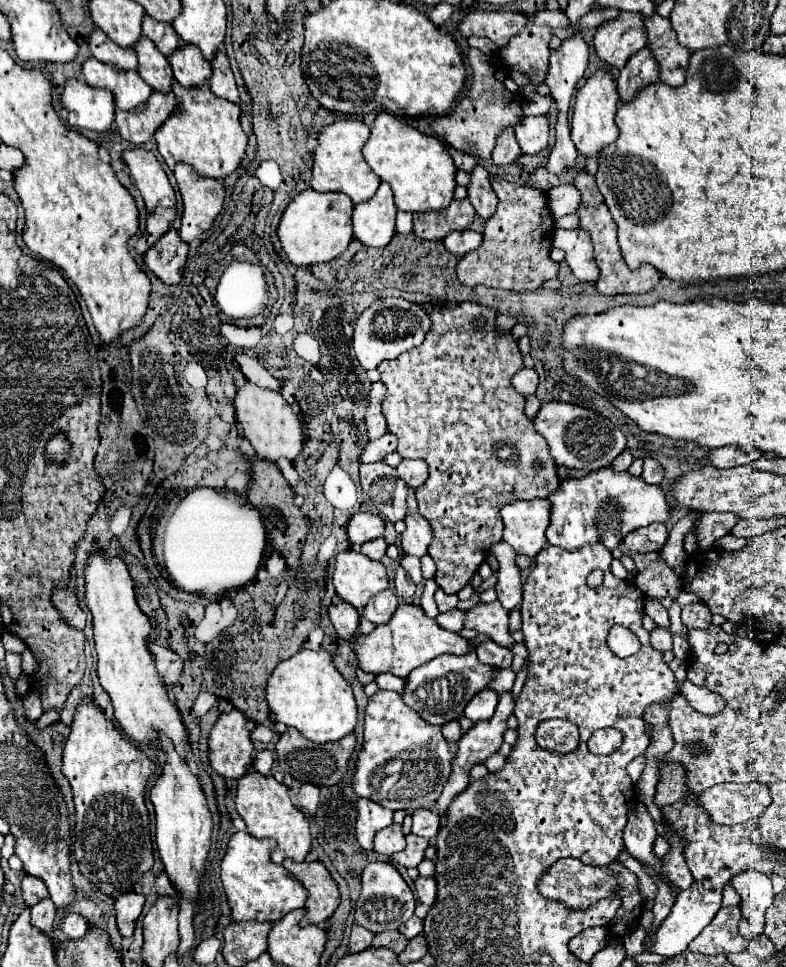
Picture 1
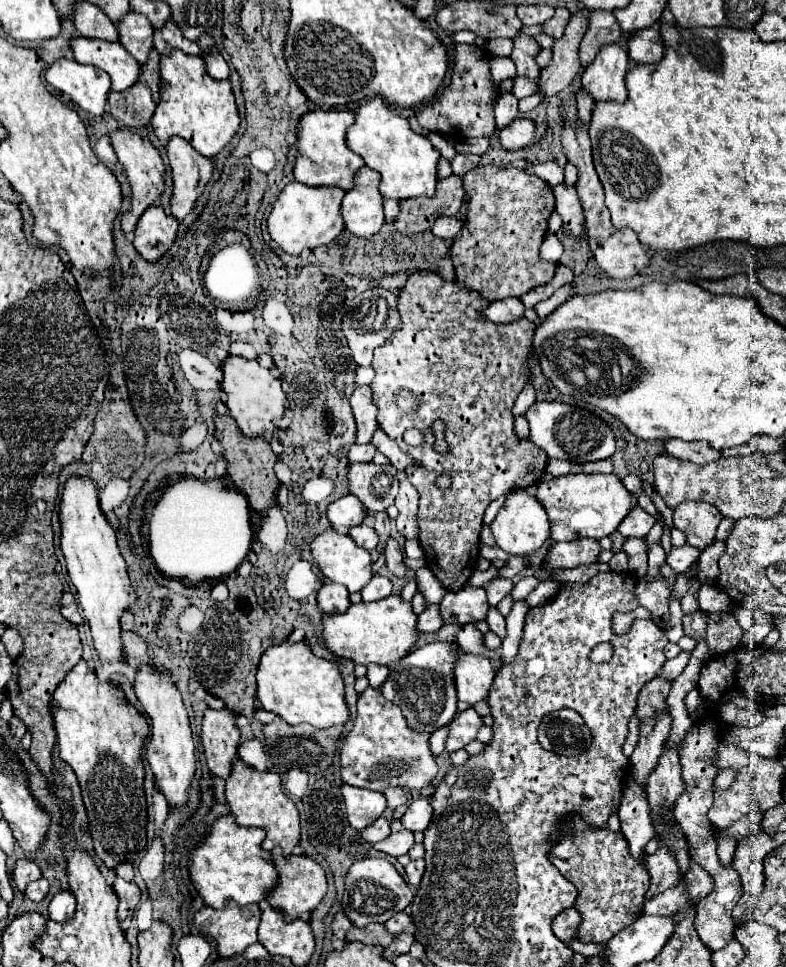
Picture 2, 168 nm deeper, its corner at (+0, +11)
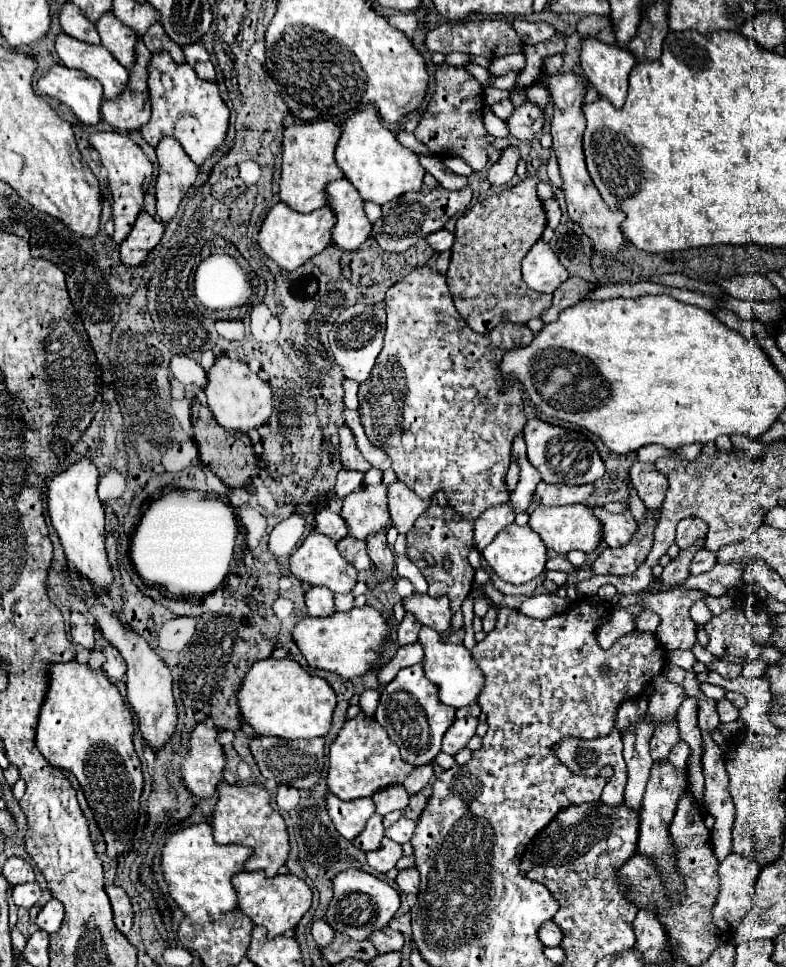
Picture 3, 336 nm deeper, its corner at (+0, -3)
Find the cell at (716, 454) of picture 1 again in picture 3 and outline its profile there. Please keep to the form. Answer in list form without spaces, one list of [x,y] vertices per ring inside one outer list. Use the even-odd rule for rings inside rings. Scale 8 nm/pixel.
[[[651,444],[651,446],[645,446],[645,448],[637,450],[635,454],[637,454],[637,460],[639,460],[639,462],[655,462],[657,458],[671,456],[673,452],[667,450],[667,448],[661,448],[661,446],[657,446],[657,444]]]

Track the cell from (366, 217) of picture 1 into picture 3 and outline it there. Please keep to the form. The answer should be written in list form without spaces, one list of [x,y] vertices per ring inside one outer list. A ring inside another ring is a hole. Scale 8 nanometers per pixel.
[[[345,178],[329,182],[325,194],[329,196],[329,208],[337,218],[331,240],[341,250],[357,250],[371,236],[371,222],[363,212],[363,198]]]

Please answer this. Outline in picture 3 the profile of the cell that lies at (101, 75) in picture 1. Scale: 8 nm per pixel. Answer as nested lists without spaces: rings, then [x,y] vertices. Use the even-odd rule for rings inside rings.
[[[57,34],[55,50],[67,68],[81,70],[103,84],[105,98],[119,96],[127,84],[129,72],[101,44],[87,44],[67,34]]]

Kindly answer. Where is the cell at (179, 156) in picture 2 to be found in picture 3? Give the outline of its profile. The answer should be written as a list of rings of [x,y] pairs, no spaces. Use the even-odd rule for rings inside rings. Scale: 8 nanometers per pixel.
[[[173,138],[161,140],[155,152],[159,162],[159,174],[155,182],[155,208],[157,216],[163,222],[169,222],[175,216],[181,198],[195,182],[199,168],[189,160],[189,156],[185,156],[185,150]]]

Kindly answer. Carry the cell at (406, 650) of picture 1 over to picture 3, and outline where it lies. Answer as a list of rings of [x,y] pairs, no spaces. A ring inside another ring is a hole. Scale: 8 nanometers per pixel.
[[[371,606],[351,608],[349,612],[333,612],[325,618],[303,618],[293,628],[293,642],[299,646],[311,668],[329,670],[341,678],[355,678],[365,674],[371,664],[375,664],[377,654],[387,638],[389,624],[387,620]]]

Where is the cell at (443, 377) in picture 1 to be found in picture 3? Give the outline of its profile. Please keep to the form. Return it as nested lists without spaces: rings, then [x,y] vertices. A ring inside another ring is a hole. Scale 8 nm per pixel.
[[[421,266],[421,268],[415,268],[411,274],[407,274],[403,280],[399,280],[397,284],[389,286],[387,288],[387,296],[385,296],[385,312],[387,312],[387,332],[385,332],[385,344],[383,344],[383,350],[381,354],[377,356],[377,362],[373,366],[373,372],[369,374],[369,378],[359,386],[359,416],[361,416],[361,424],[365,428],[365,434],[369,436],[369,442],[375,444],[375,446],[381,446],[383,452],[387,452],[389,460],[391,460],[391,470],[397,474],[397,478],[401,482],[405,482],[419,498],[423,500],[431,500],[429,508],[417,518],[417,522],[413,524],[413,528],[407,532],[407,558],[421,570],[421,574],[425,576],[427,584],[429,584],[429,590],[427,594],[431,594],[433,598],[437,596],[449,596],[451,600],[451,610],[453,610],[453,628],[449,628],[449,632],[443,632],[441,634],[441,642],[445,642],[451,634],[459,632],[463,628],[463,614],[461,614],[461,602],[469,596],[471,588],[473,588],[473,568],[469,566],[467,562],[467,554],[469,550],[473,550],[473,522],[491,506],[499,506],[503,502],[509,500],[509,492],[507,492],[507,486],[505,486],[505,474],[509,470],[509,462],[511,462],[511,446],[513,446],[513,438],[519,436],[523,432],[523,426],[527,422],[525,414],[523,414],[523,388],[521,386],[513,386],[513,388],[507,388],[503,390],[501,388],[501,372],[497,370],[503,354],[511,348],[519,348],[519,346],[525,346],[533,340],[533,332],[523,324],[513,324],[513,322],[501,322],[497,324],[497,328],[493,328],[491,332],[487,334],[477,334],[473,332],[465,320],[461,320],[461,314],[457,312],[455,304],[453,304],[453,296],[449,292],[449,286],[447,286],[447,280],[443,274],[427,268],[427,266]],[[437,492],[443,492],[445,498],[447,498],[447,506],[441,506],[437,504],[435,500],[435,494]],[[423,552],[429,552],[433,554],[433,558],[437,560],[437,566],[429,566],[429,564],[423,564],[423,558],[421,554]],[[443,556],[449,556],[451,562],[453,562],[453,568],[451,570],[443,570],[441,566],[441,560]]]

